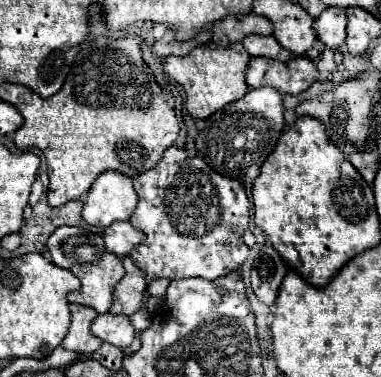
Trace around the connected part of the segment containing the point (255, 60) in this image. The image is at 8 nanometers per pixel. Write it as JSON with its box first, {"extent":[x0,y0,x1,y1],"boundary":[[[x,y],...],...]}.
{"extent":[247,57,317,95],"boundary":[[[251,57],[247,69],[247,85],[251,89],[275,87],[281,93],[299,95],[317,81],[317,67],[311,59],[295,57],[287,63],[269,57]]]}

